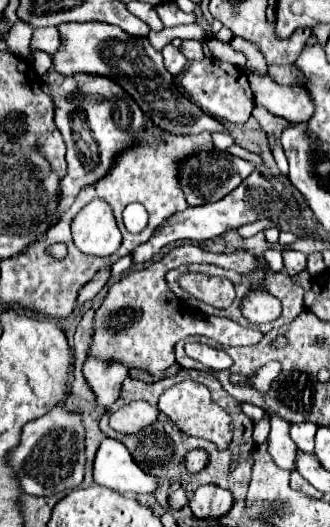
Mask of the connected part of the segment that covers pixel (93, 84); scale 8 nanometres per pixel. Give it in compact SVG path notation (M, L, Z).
M51 70L41 78L41 90L53 98L55 124L67 144L67 176L63 178L63 200L59 206L67 210L83 188L107 176L123 150L143 140L145 116L131 96L105 76L63 76Z

